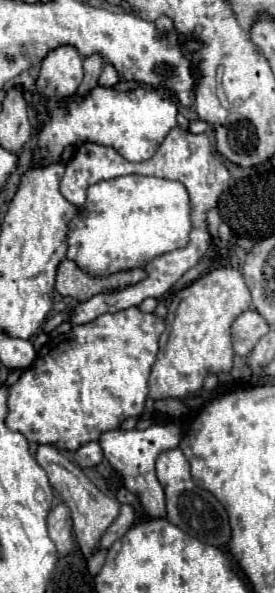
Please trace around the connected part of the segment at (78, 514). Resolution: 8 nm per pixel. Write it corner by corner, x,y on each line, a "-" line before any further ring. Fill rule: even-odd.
38,445
36,449
36,461
46,469
50,485
62,495
62,499
68,503
70,511
72,511
72,521
74,521
74,535
76,535
76,543
82,551
82,555
88,559
94,551
98,551
100,547
100,539
106,533
106,529
112,525
112,521
118,517
120,511
120,503
116,499
106,497
100,489
96,489
92,485
92,481
84,475
84,471
74,465
74,461
70,461
60,449
56,449
54,445

